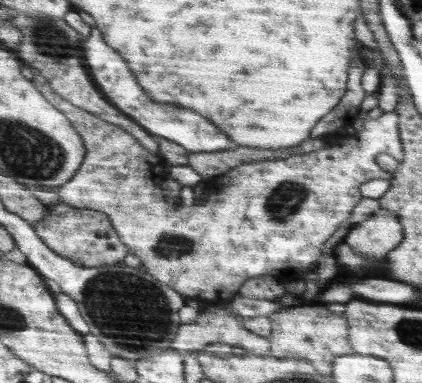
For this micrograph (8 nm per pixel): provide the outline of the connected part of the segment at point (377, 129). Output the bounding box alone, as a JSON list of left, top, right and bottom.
[34,74,404,307]

